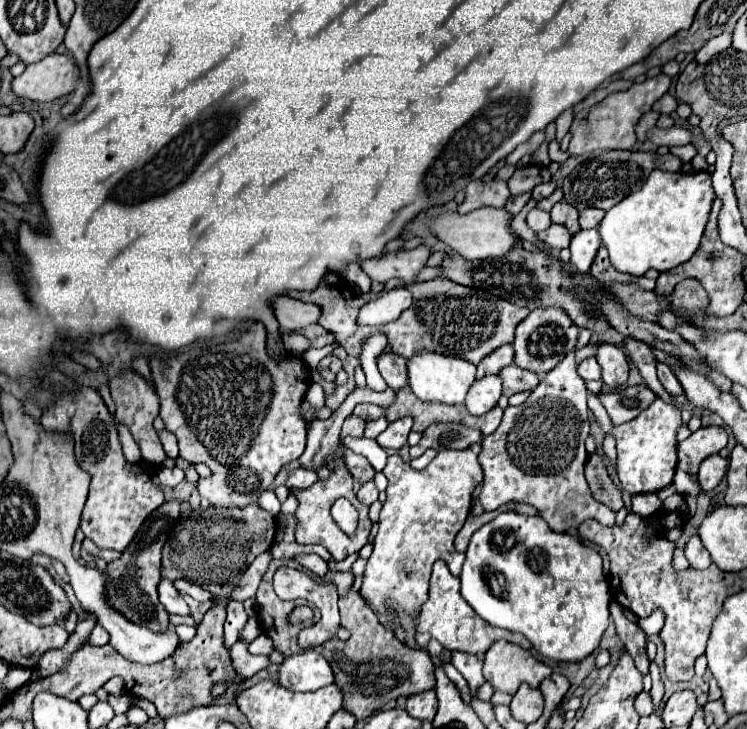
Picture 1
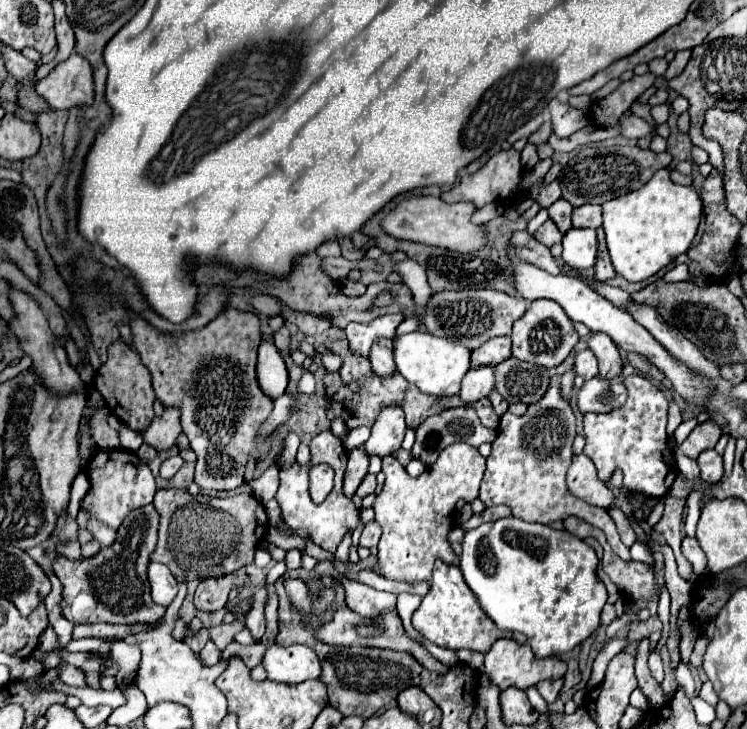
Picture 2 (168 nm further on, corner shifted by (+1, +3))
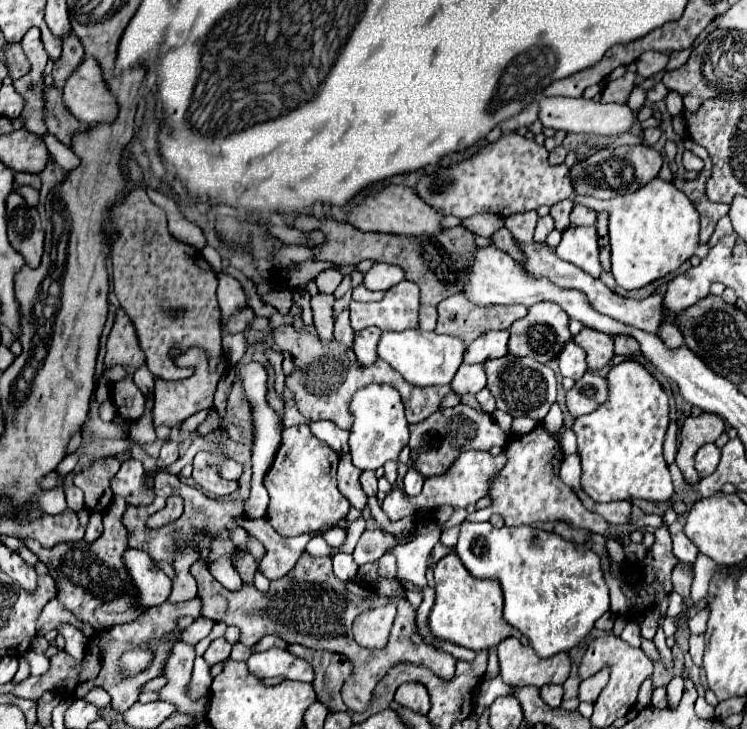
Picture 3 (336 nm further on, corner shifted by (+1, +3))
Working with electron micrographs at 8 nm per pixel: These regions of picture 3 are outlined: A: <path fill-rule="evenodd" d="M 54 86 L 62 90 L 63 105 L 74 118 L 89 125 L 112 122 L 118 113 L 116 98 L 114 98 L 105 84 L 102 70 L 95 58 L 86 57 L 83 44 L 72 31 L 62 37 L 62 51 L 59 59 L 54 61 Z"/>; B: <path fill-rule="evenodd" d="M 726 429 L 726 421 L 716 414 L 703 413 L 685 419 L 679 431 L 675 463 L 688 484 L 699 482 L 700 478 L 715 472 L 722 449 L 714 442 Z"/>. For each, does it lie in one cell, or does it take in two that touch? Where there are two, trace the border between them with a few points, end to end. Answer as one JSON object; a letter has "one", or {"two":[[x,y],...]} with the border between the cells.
{"A":{"two":[[85,56],[67,76],[62,89]]},"B":{"two":[[713,443],[708,442],[704,444],[694,455],[694,469],[699,478]]}}

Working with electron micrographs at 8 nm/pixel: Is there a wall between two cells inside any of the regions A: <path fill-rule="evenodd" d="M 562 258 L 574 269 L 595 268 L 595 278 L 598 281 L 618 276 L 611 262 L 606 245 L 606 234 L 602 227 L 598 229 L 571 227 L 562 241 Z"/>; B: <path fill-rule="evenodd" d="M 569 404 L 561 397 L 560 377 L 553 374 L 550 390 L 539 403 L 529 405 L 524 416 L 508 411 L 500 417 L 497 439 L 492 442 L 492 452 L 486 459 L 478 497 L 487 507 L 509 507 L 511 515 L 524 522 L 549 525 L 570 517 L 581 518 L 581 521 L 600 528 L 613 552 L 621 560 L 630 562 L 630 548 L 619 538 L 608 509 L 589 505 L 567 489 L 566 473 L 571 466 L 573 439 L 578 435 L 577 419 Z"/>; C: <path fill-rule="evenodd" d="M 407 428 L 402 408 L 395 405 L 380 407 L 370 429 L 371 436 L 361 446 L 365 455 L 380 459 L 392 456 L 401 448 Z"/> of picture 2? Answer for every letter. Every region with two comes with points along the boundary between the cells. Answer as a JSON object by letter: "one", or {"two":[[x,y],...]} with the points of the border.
{"A":{"two":[[596,229],[597,251],[594,266]]},"B":"one","C":"one"}

